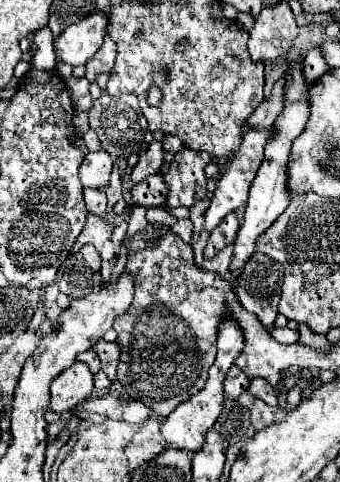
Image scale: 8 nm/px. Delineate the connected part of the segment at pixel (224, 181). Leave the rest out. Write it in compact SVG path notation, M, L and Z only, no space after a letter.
M273 125L269 129L247 129L247 133L243 135L243 143L237 151L237 155L233 157L233 161L229 163L227 171L221 175L221 179L217 181L217 189L215 189L215 195L211 199L211 205L207 207L205 215L203 215L203 221L205 221L205 231L213 231L221 219L231 213L231 211L237 211L239 207L243 207L247 203L247 193L249 193L249 187L255 179L255 173L263 161L263 149L265 145L277 135L277 131L273 129Z

